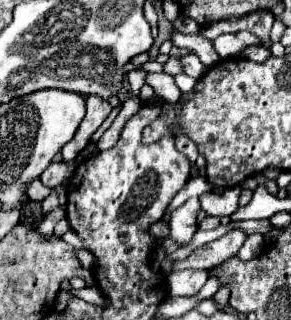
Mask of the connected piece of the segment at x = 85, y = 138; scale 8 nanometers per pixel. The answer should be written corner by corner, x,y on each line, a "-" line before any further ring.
94,95
86,99
86,115
84,115
84,119
82,119
82,123
80,123
74,139
68,145
64,145
64,149
62,149
64,161
74,161
76,155
82,149
86,149
90,137
108,119
110,111
112,111
112,107
110,107
108,101
102,101
100,97
94,97

